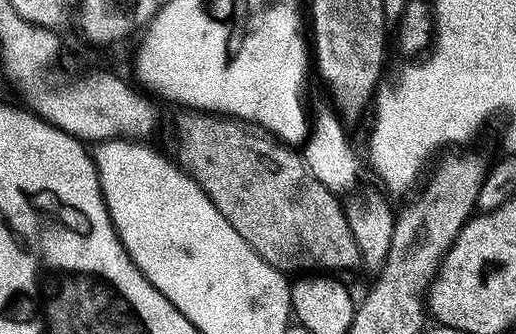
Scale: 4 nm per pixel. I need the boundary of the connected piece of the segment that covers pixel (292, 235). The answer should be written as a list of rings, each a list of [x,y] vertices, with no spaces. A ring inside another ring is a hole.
[[[187,109],[182,112],[184,114],[175,123],[175,131],[179,134],[179,159],[177,163],[188,175],[193,182],[200,186],[211,199],[215,208],[226,217],[229,225],[233,225],[235,232],[240,235],[247,244],[252,247],[256,253],[266,261],[271,267],[284,273],[292,273],[291,271],[303,271],[299,273],[319,273],[328,267],[328,272],[336,273],[343,270],[352,270],[360,266],[360,254],[357,245],[357,239],[354,236],[354,226],[352,220],[347,220],[347,215],[343,212],[343,207],[339,204],[340,196],[336,192],[331,191],[321,181],[317,181],[315,174],[309,169],[306,158],[302,154],[299,155],[294,146],[282,143],[280,139],[273,135],[267,134],[261,127],[255,126],[254,123],[244,123],[241,119],[232,119],[229,115],[216,115],[214,113],[204,113]]]

